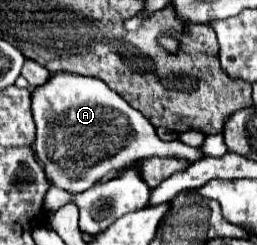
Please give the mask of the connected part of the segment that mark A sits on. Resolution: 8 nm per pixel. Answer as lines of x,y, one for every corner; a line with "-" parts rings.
58,72
50,82
32,90
32,114
36,122
34,152
40,158
48,180
70,194
80,194
94,186
110,170
124,168
152,156
178,156
196,162
204,155
182,142
162,142
154,126
114,90
94,76

